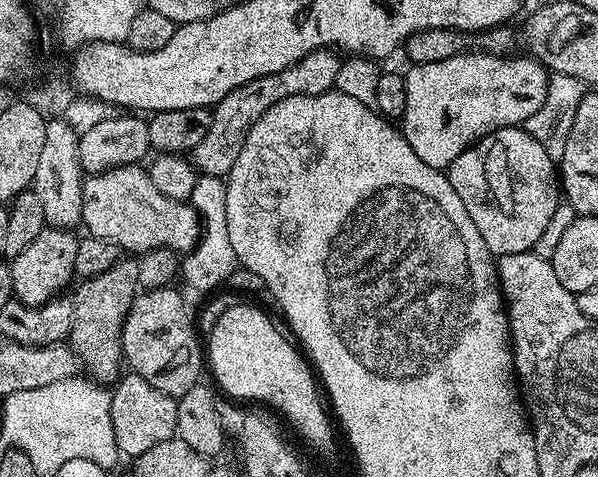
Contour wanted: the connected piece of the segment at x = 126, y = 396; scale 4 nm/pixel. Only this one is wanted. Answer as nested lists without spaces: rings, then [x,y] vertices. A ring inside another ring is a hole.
[[[126,372],[113,383],[110,390],[112,400],[112,433],[116,436],[116,448],[119,455],[127,459],[139,458],[148,448],[164,444],[164,440],[176,435],[176,408],[178,399],[152,388],[148,380],[139,374]],[[126,374],[126,375],[125,375]]]

